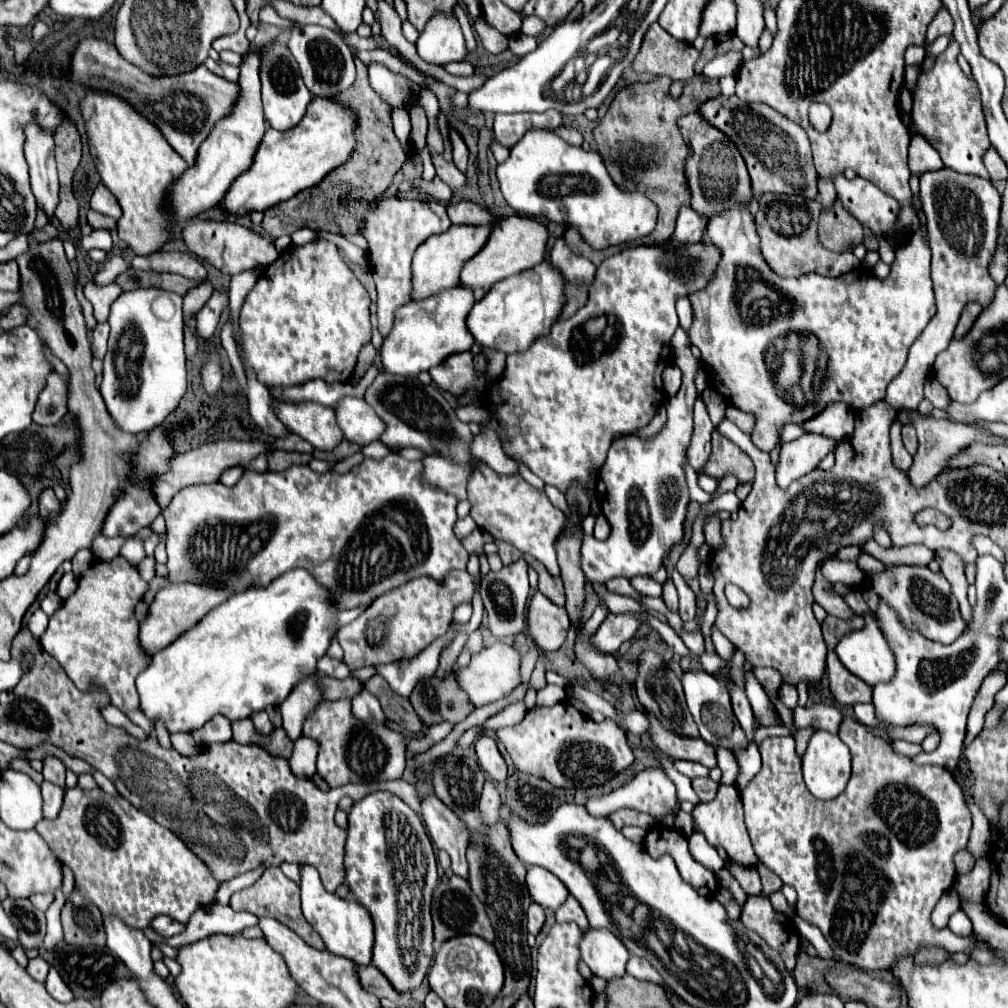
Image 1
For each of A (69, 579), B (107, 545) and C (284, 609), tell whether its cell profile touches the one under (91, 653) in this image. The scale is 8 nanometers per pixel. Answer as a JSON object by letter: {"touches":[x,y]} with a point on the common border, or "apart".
{"A":{"touches":[74,590]},"B":{"touches":[107,560]},"C":{"touches":[138,695]}}

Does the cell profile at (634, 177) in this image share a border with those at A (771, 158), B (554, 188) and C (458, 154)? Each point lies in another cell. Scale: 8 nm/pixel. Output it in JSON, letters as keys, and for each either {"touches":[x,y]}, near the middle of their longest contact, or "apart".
{"A":{"touches":[707,99]},"B":{"touches":[631,189]},"C":"apart"}

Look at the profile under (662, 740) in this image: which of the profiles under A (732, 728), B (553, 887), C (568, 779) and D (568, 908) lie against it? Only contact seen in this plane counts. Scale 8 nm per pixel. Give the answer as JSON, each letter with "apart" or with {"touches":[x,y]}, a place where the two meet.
{"A":{"touches":[706,742]},"B":"apart","C":"apart","D":"apart"}

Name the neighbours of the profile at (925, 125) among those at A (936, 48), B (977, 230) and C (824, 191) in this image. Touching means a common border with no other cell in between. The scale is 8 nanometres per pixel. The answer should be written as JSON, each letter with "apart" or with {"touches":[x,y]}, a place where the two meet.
{"A":{"touches":[945,48]},"B":{"touches":[966,172]},"C":"apart"}

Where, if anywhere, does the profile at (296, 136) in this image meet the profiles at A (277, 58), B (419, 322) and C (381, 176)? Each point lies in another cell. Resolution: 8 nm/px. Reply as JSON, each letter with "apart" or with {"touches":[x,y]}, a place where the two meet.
{"A":{"touches":[296,124]},"B":"apart","C":{"touches":[336,166]}}

